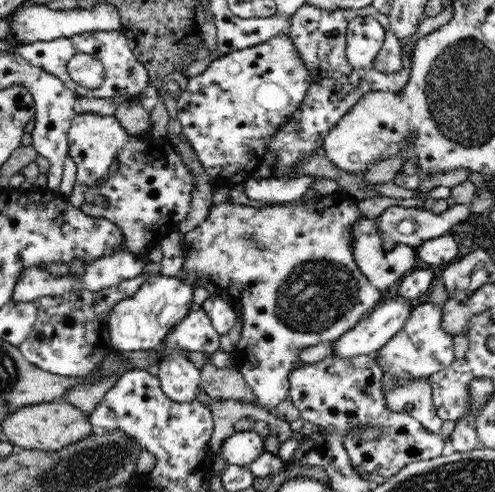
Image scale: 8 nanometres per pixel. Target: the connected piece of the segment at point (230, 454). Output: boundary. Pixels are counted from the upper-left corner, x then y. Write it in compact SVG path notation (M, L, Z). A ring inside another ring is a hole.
M255 431L235 432L221 442L218 453L230 465L247 466L266 451L263 440Z

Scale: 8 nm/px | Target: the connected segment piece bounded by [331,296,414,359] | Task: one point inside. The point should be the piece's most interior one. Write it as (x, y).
(368, 336)

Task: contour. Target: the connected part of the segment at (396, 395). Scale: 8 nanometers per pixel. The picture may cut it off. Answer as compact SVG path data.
M383 373L382 383L388 408L394 412L408 413L430 433L441 433L444 421L437 415L428 378L400 386L395 378Z

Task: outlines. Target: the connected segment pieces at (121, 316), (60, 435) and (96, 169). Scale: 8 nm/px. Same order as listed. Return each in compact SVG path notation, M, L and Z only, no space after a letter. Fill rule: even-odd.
M156 274L146 278L138 292L130 299L116 304L110 314L110 344L114 351L136 352L156 348L167 333L191 311L194 290L188 283L184 283L181 276Z
M63 400L61 403L50 401L23 406L8 413L2 422L2 432L6 434L6 440L24 449L59 451L70 446L70 444L88 438L90 434L94 433L94 430L88 416Z
M79 112L69 126L67 141L69 144L67 154L77 166L75 185L68 198L70 204L88 216L102 217L116 223L122 229L124 242L130 249L130 253L149 262L148 252L161 243L162 239L176 231L178 222L184 222L190 212L194 175L190 173L182 157L176 152L176 148L167 137L154 138L151 135L149 137L144 135L138 138L137 135L128 134L115 115L104 116ZM112 164L118 164L118 168L99 185L100 178L107 174Z

